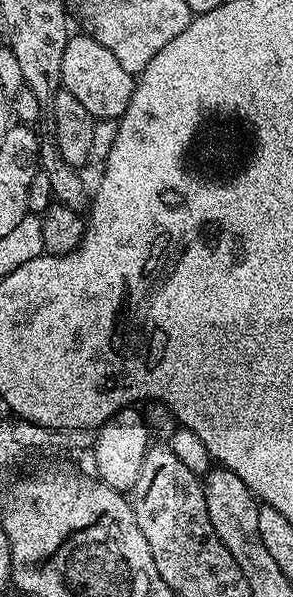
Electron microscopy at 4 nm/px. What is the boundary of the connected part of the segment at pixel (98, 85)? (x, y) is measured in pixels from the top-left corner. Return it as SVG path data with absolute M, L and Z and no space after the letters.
M91 33L72 34L68 38L61 57L61 77L62 90L73 93L73 97L77 97L77 101L81 101L81 105L99 121L115 121L125 113L137 82L136 76L130 75L121 61L117 61L117 57L113 57L113 53L109 53L109 49L97 42Z

